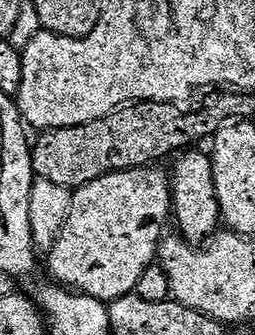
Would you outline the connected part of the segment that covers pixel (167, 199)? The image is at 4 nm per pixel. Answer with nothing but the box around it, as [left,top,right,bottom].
[47,168,173,303]

